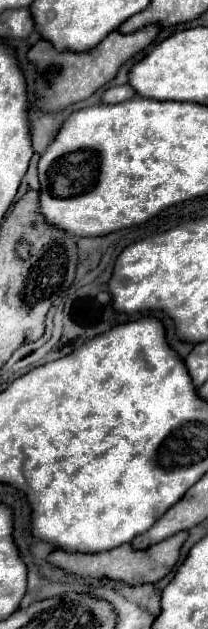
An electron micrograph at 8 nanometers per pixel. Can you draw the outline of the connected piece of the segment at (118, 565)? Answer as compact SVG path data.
M179 532L159 544L153 544L147 550L133 550L129 544L113 548L111 552L101 552L101 554L67 554L61 550L53 550L47 556L47 562L55 568L61 568L63 572L75 574L75 576L91 576L91 578L109 578L109 580L121 580L129 586L137 584L151 584L167 576L173 566L179 560L179 550L187 538L187 532Z

